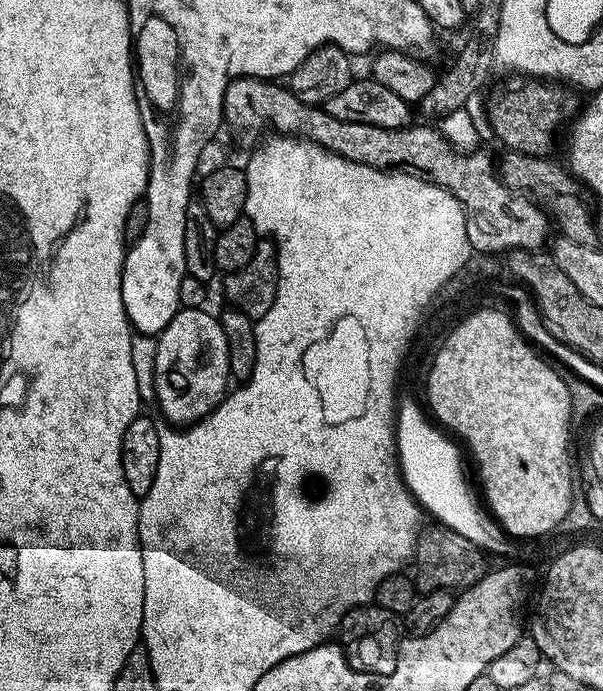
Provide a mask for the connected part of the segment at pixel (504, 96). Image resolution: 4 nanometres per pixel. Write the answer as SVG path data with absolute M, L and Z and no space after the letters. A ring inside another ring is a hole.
M528 78L517 88L504 92L491 105L487 105L488 126L505 149L524 152L528 156L548 156L556 144L556 131L567 125L579 113L582 100L571 87L560 82ZM576 95L576 96L575 96Z

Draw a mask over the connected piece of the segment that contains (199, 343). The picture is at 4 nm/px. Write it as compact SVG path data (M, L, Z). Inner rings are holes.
M181 308L170 326L166 326L166 330L162 330L156 337L152 385L156 387L155 403L160 404L163 419L173 426L187 426L203 420L223 402L230 388L228 380L230 381L228 347L219 319L215 315L211 316L204 308Z

